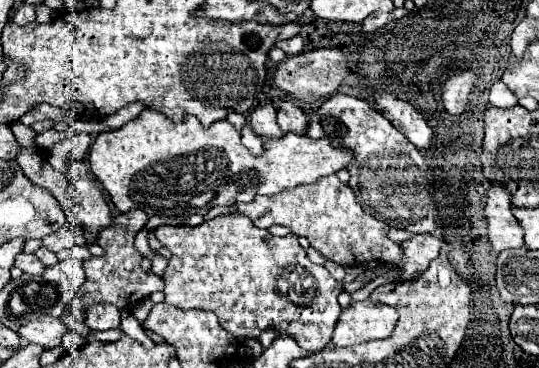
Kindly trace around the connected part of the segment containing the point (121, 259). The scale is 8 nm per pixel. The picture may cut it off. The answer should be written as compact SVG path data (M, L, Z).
M133 209L129 213L121 213L113 219L113 223L109 227L105 227L99 234L98 244L105 249L103 257L91 257L89 261L83 263L85 269L85 283L81 285L83 297L85 299L73 299L67 305L69 315L75 315L77 319L85 321L83 315L79 315L81 311L85 311L89 305L95 303L111 303L119 309L127 309L133 307L135 303L139 303L141 299L149 297L153 291L161 291L163 289L163 279L153 275L153 273L145 273L141 269L141 255L134 247L134 241L137 231L147 223L147 213L141 209Z

